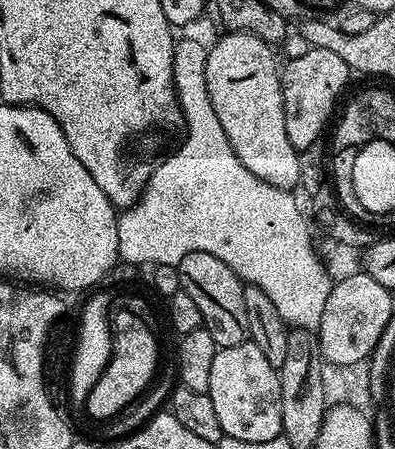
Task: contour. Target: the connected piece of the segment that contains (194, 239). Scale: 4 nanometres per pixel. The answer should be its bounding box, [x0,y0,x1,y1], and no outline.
[118,37,331,331]

